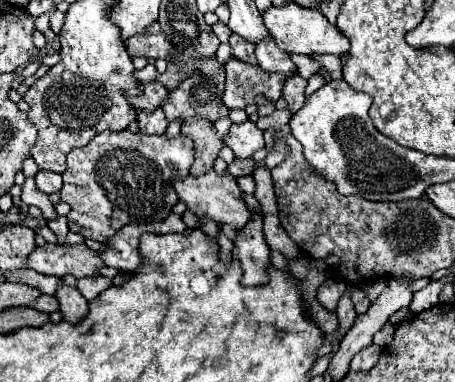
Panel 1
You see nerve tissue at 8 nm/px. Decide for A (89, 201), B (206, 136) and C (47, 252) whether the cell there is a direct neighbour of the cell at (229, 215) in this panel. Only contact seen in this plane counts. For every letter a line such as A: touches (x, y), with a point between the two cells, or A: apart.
A: touches (173, 185)
B: touches (202, 173)
C: apart

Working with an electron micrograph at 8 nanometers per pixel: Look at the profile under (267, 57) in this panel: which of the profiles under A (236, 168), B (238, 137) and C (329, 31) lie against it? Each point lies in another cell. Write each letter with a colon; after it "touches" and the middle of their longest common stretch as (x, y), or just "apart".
A: apart
B: apart
C: touches (279, 47)

